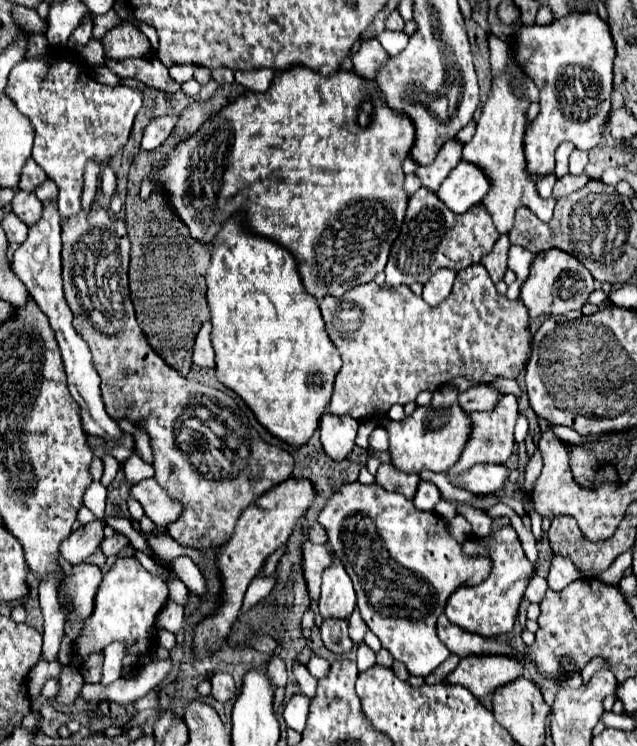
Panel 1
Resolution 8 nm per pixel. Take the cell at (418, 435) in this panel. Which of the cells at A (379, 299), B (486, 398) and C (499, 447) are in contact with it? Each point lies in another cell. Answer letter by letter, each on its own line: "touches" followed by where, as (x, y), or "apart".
A: touches (441, 385)
B: touches (459, 405)
C: touches (464, 444)

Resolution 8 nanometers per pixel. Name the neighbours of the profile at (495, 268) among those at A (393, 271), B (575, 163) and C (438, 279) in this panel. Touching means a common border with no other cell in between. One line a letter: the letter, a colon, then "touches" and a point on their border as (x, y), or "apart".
A: touches (491, 249)
B: apart
C: apart

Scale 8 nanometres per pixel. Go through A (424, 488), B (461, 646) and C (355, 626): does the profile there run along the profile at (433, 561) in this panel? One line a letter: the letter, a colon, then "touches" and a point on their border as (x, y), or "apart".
A: touches (420, 509)
B: touches (438, 636)
C: touches (362, 618)

